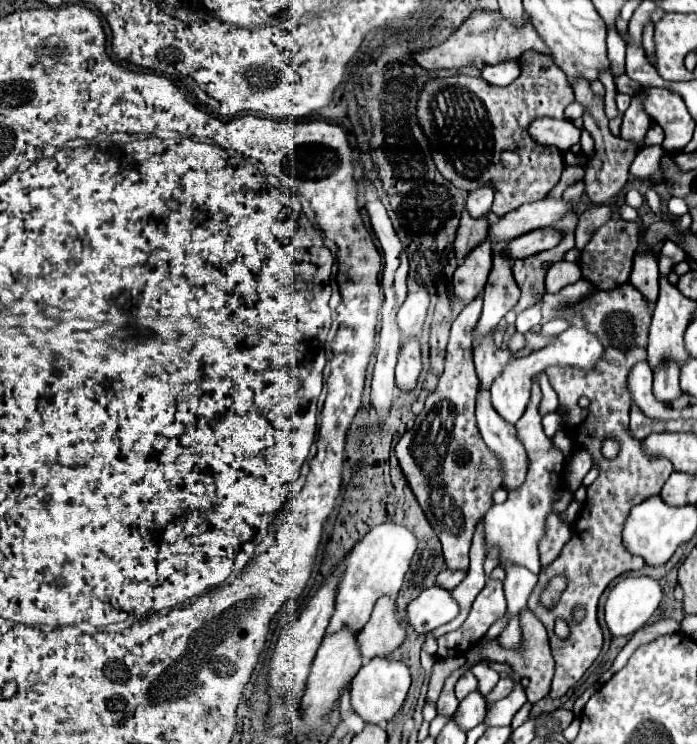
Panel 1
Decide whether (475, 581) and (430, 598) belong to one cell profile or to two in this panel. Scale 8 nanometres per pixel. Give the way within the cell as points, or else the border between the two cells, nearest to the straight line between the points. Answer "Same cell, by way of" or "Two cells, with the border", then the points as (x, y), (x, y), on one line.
Two cells, with the border (432, 632), (437, 627), (450, 623), (459, 615), (460, 607), (457, 600), (453, 599), (451, 592)

